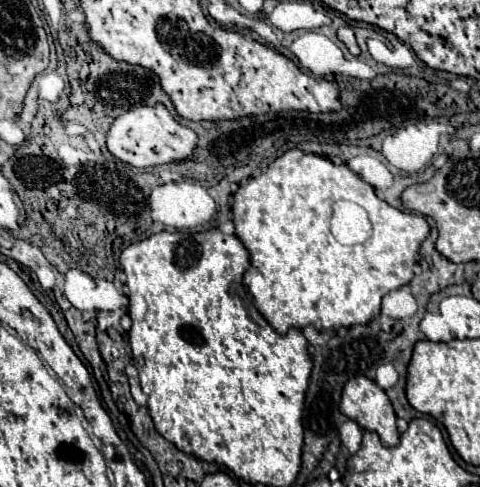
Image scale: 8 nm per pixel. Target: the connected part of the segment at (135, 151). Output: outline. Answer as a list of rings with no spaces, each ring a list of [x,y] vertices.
[[[157,104],[147,108],[133,108],[123,116],[115,118],[107,136],[107,148],[121,162],[135,168],[147,168],[177,160],[193,160],[197,134],[191,128],[179,124],[163,104]]]

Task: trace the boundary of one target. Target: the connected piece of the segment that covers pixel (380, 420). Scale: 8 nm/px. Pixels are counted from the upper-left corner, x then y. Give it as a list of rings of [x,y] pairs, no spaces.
[[[355,376],[345,384],[341,412],[355,420],[361,428],[377,432],[385,446],[399,444],[399,432],[395,426],[397,416],[393,406],[387,394],[367,376]]]

